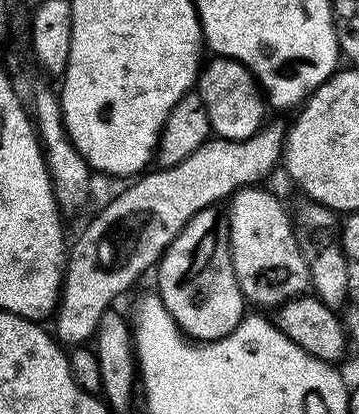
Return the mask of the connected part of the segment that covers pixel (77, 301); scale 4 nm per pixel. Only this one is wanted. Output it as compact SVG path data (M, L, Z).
M267 122L265 125L261 126L254 135L248 137L246 140L228 140L219 137L211 137L206 140L204 145L200 145L200 149L196 149L190 155L184 155L179 158L178 163L174 167L163 167L161 169L150 169L145 173L137 176L133 180L134 183L131 187L126 187L90 224L87 225L86 231L82 231L78 235L78 240L71 242L68 247L68 258L64 264L64 278L62 281L62 294L60 296L60 302L56 308L56 318L53 320L54 327L52 326L53 334L56 336L59 343L63 345L82 345L87 341L93 340L94 332L98 330L98 322L100 317L106 311L111 310L115 306L114 299L118 299L146 270L153 268L157 264L158 260L162 258L162 254L168 249L168 245L172 240L174 240L179 233L184 229L184 225L188 225L188 221L192 217L196 217L196 213L206 210L207 207L213 207L215 205L221 204L222 202L229 200L230 196L234 194L235 191L243 188L249 187L251 185L261 184L262 179L266 179L274 171L274 166L279 166L280 160L284 155L284 144L286 142L287 128L285 126L281 127L278 123Z

